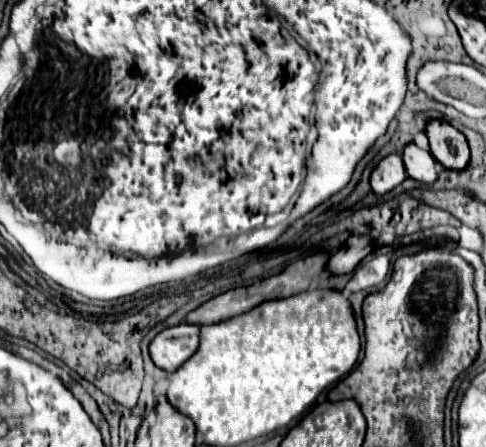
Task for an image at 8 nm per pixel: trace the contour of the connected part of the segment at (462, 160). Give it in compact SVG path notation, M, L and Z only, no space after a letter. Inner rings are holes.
M432 119L426 125L426 137L430 141L430 153L446 169L460 171L468 165L468 143L466 137L454 129L448 121Z

